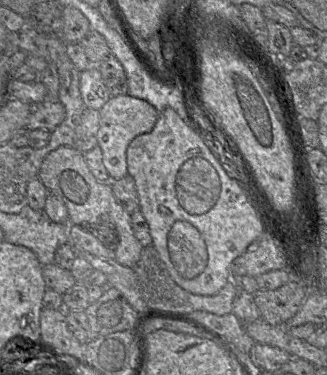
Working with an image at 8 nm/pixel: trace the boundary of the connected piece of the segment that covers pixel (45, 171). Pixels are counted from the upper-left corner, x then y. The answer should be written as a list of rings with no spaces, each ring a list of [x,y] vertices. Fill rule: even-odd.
[[[73,146],[58,147],[44,158],[38,178],[49,193],[64,203],[68,210],[69,224],[103,228],[102,232],[111,242],[104,241],[104,245],[114,248],[115,260],[121,265],[133,268],[140,258],[143,246],[133,234],[130,214],[117,202],[110,182],[99,182],[94,177],[82,152]]]

